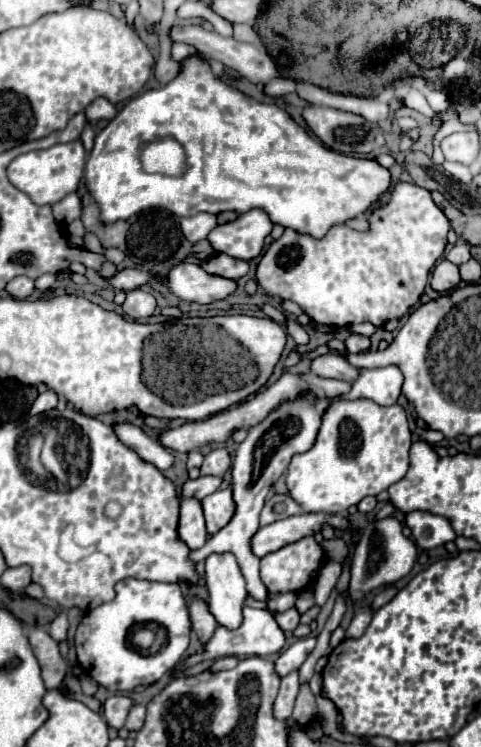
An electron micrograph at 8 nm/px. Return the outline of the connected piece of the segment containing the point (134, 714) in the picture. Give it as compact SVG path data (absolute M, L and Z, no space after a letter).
M133 705L127 721L125 721L125 729L127 731L139 731L139 727L143 727L143 719L145 719L145 705Z

